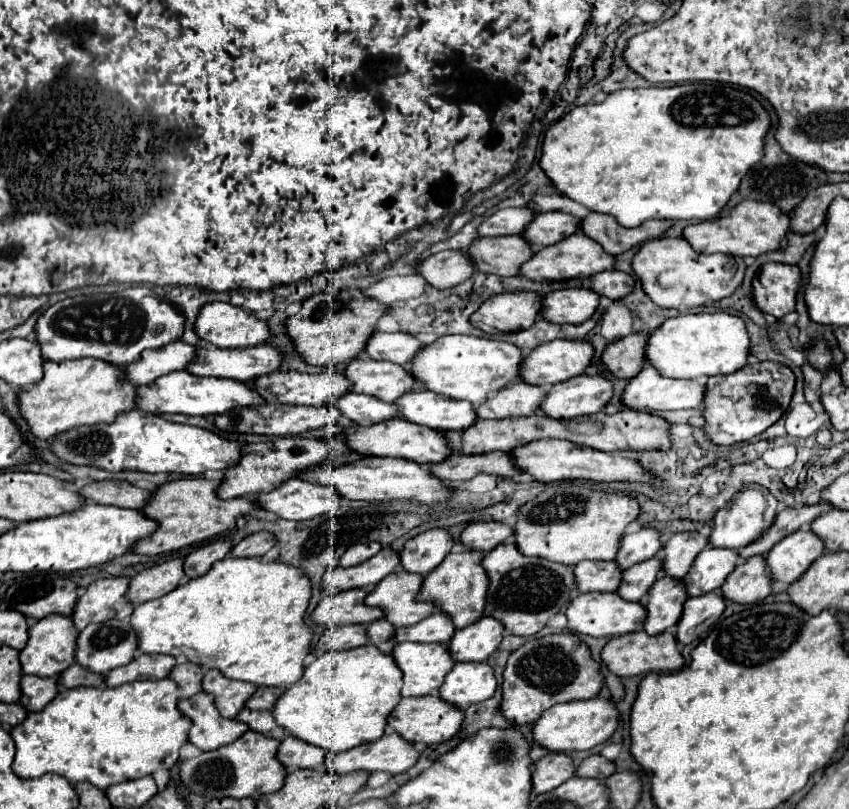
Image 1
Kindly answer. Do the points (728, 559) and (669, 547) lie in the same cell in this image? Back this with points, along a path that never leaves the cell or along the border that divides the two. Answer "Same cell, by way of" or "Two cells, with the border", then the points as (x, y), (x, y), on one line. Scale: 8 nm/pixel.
Two cells, with the border (682, 579), (693, 568), (698, 554), (706, 546), (710, 545)

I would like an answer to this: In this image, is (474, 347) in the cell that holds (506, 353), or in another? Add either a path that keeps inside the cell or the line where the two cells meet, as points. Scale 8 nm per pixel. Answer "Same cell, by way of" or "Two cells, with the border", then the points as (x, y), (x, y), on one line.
Same cell, by way of (504, 347)

